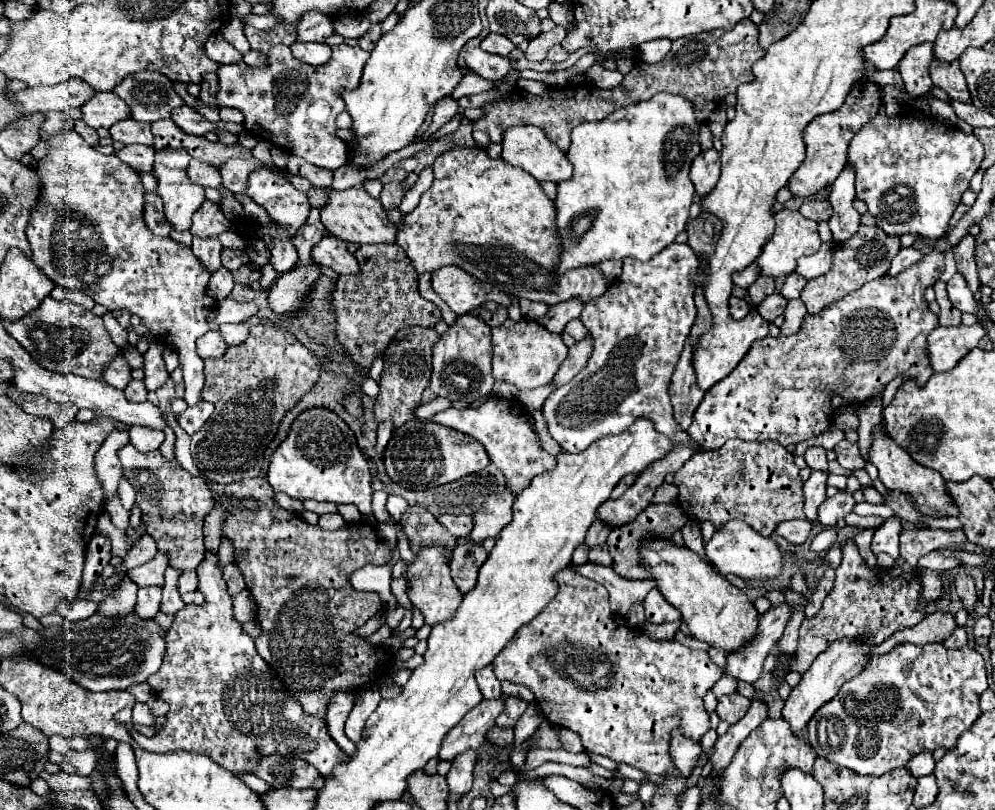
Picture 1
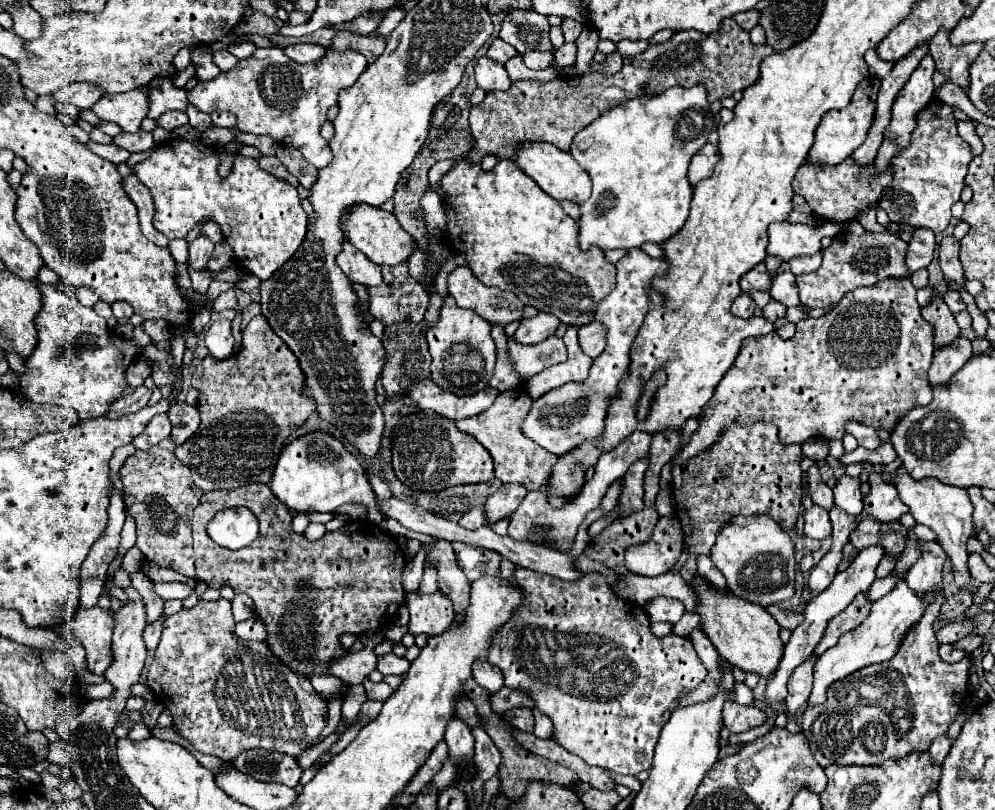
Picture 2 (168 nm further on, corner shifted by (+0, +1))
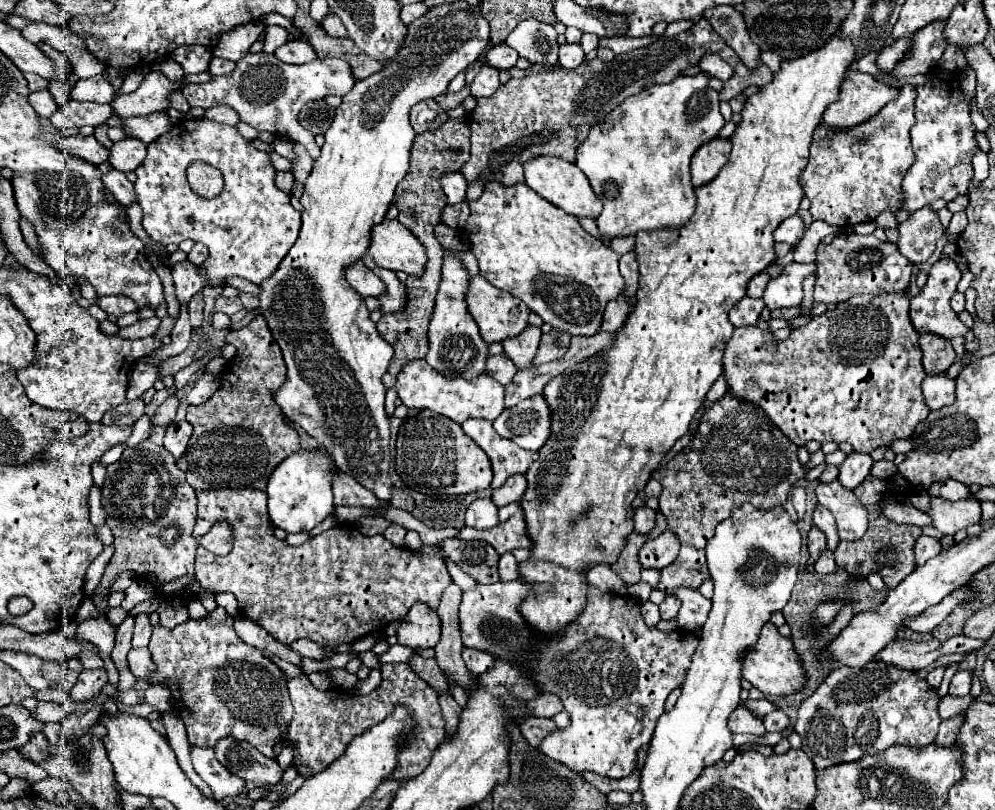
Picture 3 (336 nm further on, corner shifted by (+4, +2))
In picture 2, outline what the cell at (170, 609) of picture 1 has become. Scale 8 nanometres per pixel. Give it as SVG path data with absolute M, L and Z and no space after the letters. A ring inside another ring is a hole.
M161 614L155 622L151 622L147 628L145 628L145 634L143 634L143 640L147 644L149 650L155 650L157 644L159 644L159 636L161 636L161 630L163 630L163 622L165 622L167 614Z

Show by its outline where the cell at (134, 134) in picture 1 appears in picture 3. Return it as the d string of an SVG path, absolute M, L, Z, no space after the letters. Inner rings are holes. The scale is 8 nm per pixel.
M123 139L111 147L109 163L117 171L129 173L129 171L135 171L143 163L145 155L147 155L145 143L135 141L135 139Z

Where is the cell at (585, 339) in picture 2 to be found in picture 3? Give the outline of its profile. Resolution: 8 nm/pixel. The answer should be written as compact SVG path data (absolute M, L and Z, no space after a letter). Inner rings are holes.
M621 293L619 299L613 299L613 301L607 303L601 329L609 331L609 333L615 333L625 323L629 313L631 313L631 301L629 301L629 297L625 293Z

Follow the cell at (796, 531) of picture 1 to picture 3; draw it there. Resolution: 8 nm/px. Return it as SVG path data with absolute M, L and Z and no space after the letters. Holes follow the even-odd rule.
M829 549L823 551L823 557L821 557L813 567L815 567L815 571L819 571L819 573L833 573L833 571L837 569L837 563L835 563L833 553L831 553Z

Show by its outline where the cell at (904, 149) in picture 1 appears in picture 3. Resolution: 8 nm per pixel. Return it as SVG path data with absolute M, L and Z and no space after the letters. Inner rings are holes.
M931 69L939 73L927 73L927 83L917 87L915 97L915 125L911 127L911 145L915 151L915 163L903 181L903 209L917 211L921 207L933 207L939 211L957 195L967 193L973 177L971 159L977 151L975 125L969 117L969 101L961 89L959 73L943 69Z

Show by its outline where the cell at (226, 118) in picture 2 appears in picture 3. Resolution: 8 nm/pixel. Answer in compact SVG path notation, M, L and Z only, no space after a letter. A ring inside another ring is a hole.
M229 107L207 109L205 117L211 119L211 121L217 121L217 123L225 123L225 125L237 125L239 123L239 115L233 109L229 109Z

